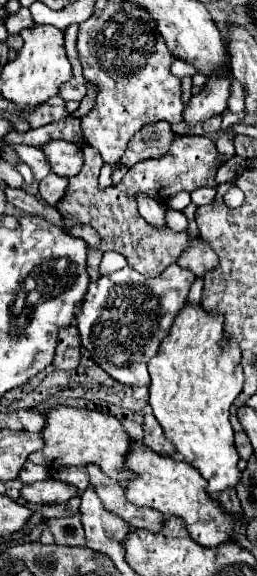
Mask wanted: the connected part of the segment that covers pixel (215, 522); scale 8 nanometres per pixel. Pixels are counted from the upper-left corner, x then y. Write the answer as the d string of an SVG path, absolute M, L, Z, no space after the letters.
M132 440L132 446L124 458L126 468L136 476L126 484L126 500L134 506L150 506L164 514L164 518L178 516L186 522L186 530L192 540L202 546L218 546L222 542L232 540L232 516L222 512L218 502L210 500L206 494L206 480L198 470L194 470L186 462L176 462L172 456L162 456L144 442Z

